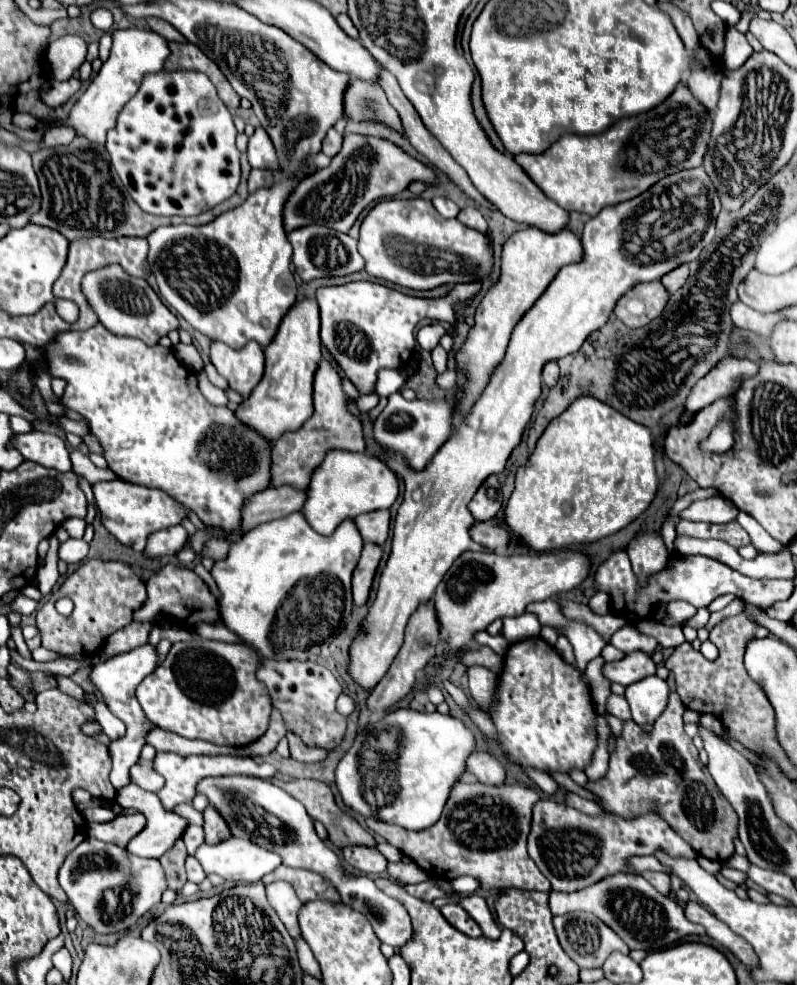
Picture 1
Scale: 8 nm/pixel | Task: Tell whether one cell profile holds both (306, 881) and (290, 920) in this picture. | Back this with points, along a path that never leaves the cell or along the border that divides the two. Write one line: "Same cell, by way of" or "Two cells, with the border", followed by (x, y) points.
Two cells, with the border (265, 885), (276, 881), (288, 882), (289, 884), (291, 884), (291, 886), (293, 886), (296, 895), (299, 897), (299, 900), (302, 903)

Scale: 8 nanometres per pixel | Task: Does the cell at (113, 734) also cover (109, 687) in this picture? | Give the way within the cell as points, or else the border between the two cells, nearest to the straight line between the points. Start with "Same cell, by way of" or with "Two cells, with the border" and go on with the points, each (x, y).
Two cells, with the border (97, 699), (103, 700), (107, 704), (107, 708), (111, 710), (111, 714), (114, 714), (125, 723), (127, 733), (124, 737)

